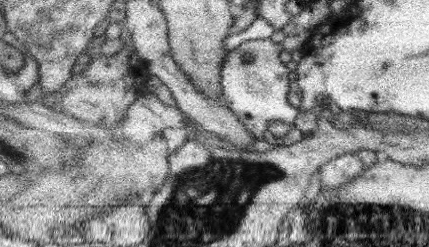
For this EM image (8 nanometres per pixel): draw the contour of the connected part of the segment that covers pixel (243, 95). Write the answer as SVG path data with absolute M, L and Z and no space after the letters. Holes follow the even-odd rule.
M270 39L248 40L248 42L244 42L238 48L229 49L226 60L222 64L223 79L221 85L223 86L224 102L235 111L241 121L255 134L258 140L290 145L296 144L304 138L302 137L304 132L294 127L296 116L300 114L302 108L297 100L288 100L290 98L288 97L290 90L272 90L270 86L266 86L266 82L260 82L260 84L256 82L256 86L254 86L254 76L258 76L258 80L282 80L282 78L286 78L284 74L288 72L288 68L284 66L284 62L280 62L282 50L284 50L284 46L281 43L276 44L276 42L272 42ZM246 54L250 57L247 60L244 59ZM256 54L262 54L262 58L266 58L264 64L262 62L254 62ZM272 122L288 124L291 126L291 129L283 137L274 136L268 130Z

